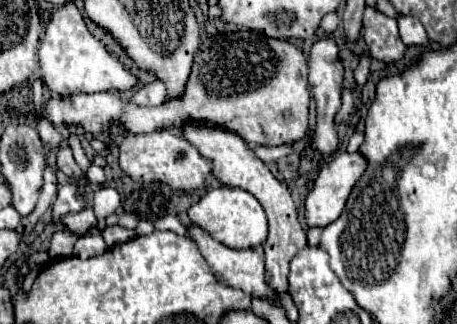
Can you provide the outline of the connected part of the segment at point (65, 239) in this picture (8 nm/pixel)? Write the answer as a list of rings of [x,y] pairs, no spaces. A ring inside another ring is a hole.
[[[59,232],[53,236],[53,242],[51,242],[51,248],[49,248],[47,254],[49,254],[51,260],[58,260],[69,257],[73,254],[73,247],[75,242],[81,237],[81,235],[75,235],[73,232]]]

